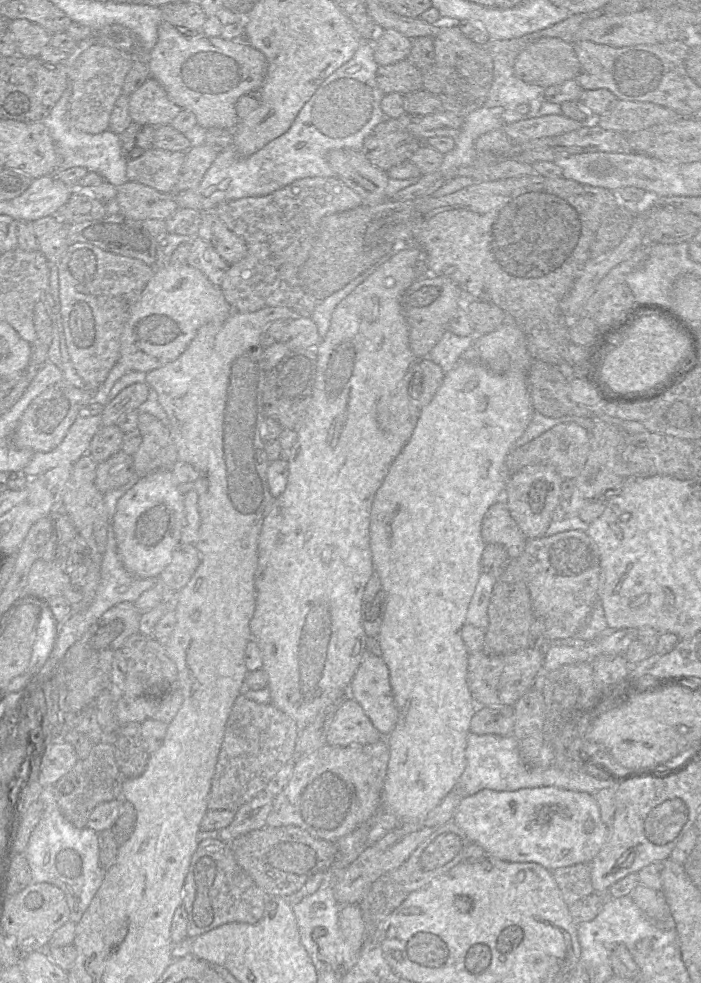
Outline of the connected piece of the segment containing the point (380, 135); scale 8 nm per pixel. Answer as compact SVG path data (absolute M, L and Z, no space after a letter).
M385 118L365 138L362 151L371 164L388 171L410 160L420 145L398 119Z

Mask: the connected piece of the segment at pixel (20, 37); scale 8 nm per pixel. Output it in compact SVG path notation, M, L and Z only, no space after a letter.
M25 19L13 20L9 25L18 55L38 58L44 47L50 44L51 34L41 26Z

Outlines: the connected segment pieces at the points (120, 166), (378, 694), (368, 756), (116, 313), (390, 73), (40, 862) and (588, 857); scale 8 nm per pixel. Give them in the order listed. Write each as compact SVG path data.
M91 39L81 40L70 51L69 58L65 60L66 66L70 70L70 75L67 78L67 88L49 115L42 120L42 123L47 127L59 156L57 171L64 171L71 167L84 167L88 171L99 173L104 181L118 187L128 181L127 159L123 155L120 135L114 133L111 129L98 134L89 134L75 129L68 123L67 111L73 87L72 68L78 57L92 45L94 45L94 42Z
M367 652L349 686L349 696L358 702L373 726L387 737L397 722L397 708L389 670L379 654Z
M386 738L372 744L355 744L346 747L329 744L297 757L288 784L273 800L267 817L268 827L296 826L311 835L330 842L352 833L370 820L380 809L380 797L387 771L389 748Z
M78 242L69 245L58 263L61 316L67 348L73 365L86 382L86 389L94 392L107 378L120 358L120 338L130 309L138 301L155 267L139 259L105 251L93 244Z
M408 59L391 65L379 66L376 80L384 94L409 95L423 89L422 71Z
M54 785L44 787L39 800L44 804L44 812L23 854L29 863L33 883L46 882L60 888L66 895L70 920L77 924L104 878L98 833L87 827L79 829L62 815L54 796Z
M554 786L517 791L480 790L461 798L453 821L464 831L471 843L476 843L484 849L486 855L508 862L537 863L549 871L579 863L590 863L610 832L610 827L601 820L599 806L593 795Z

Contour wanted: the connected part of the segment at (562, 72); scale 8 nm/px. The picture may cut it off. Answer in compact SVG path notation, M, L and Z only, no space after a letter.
M543 37L516 58L514 73L522 81L547 88L575 79L580 63L572 42Z

